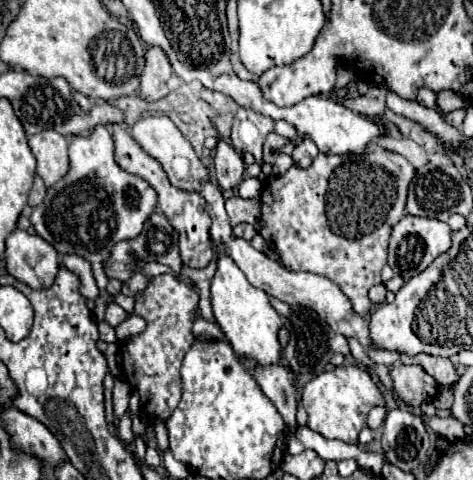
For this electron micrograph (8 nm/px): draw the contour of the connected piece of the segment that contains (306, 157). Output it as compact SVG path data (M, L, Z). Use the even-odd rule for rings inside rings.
M308 137L302 139L302 141L294 147L294 151L292 151L294 163L296 163L298 167L302 167L302 169L310 167L316 155L318 155L318 147L316 147L316 143L314 143L312 139L308 139Z

